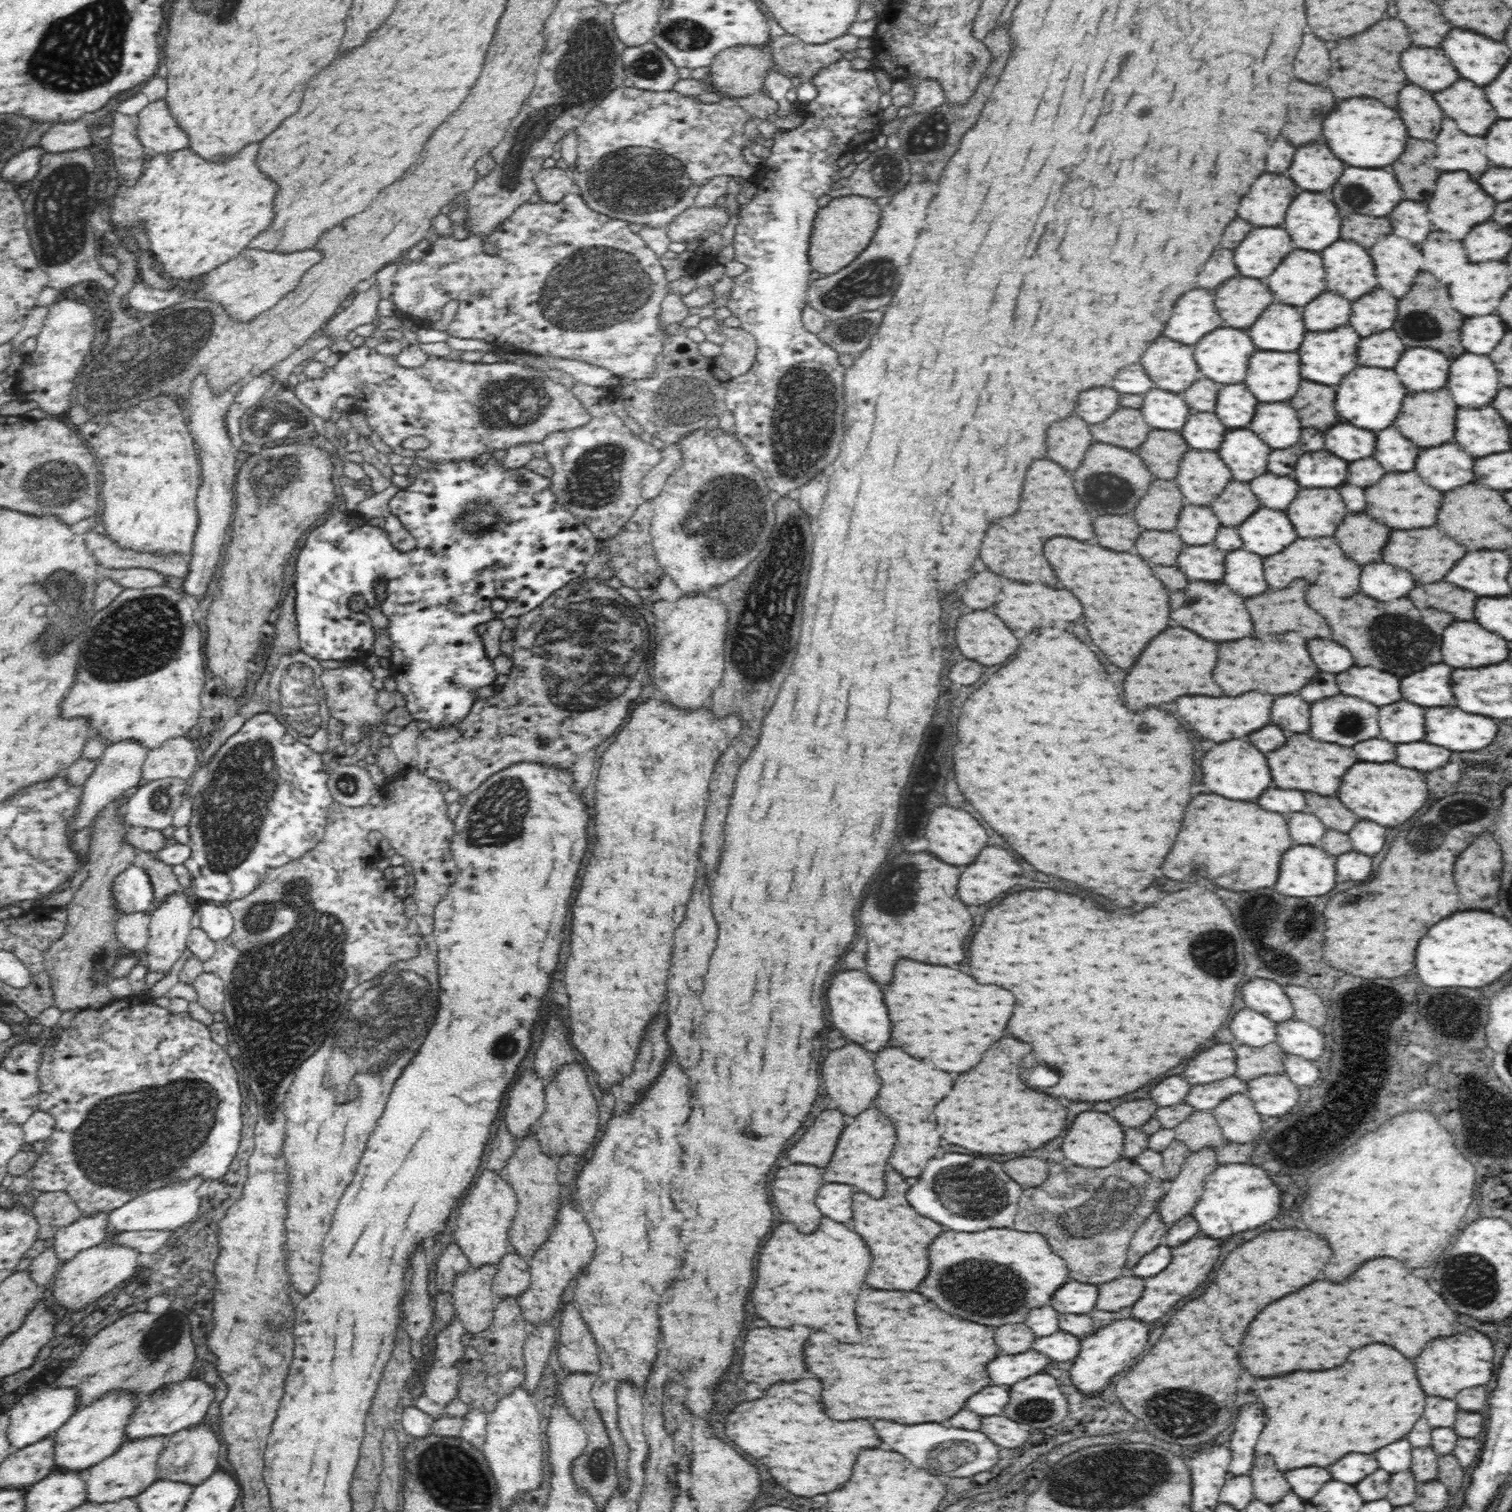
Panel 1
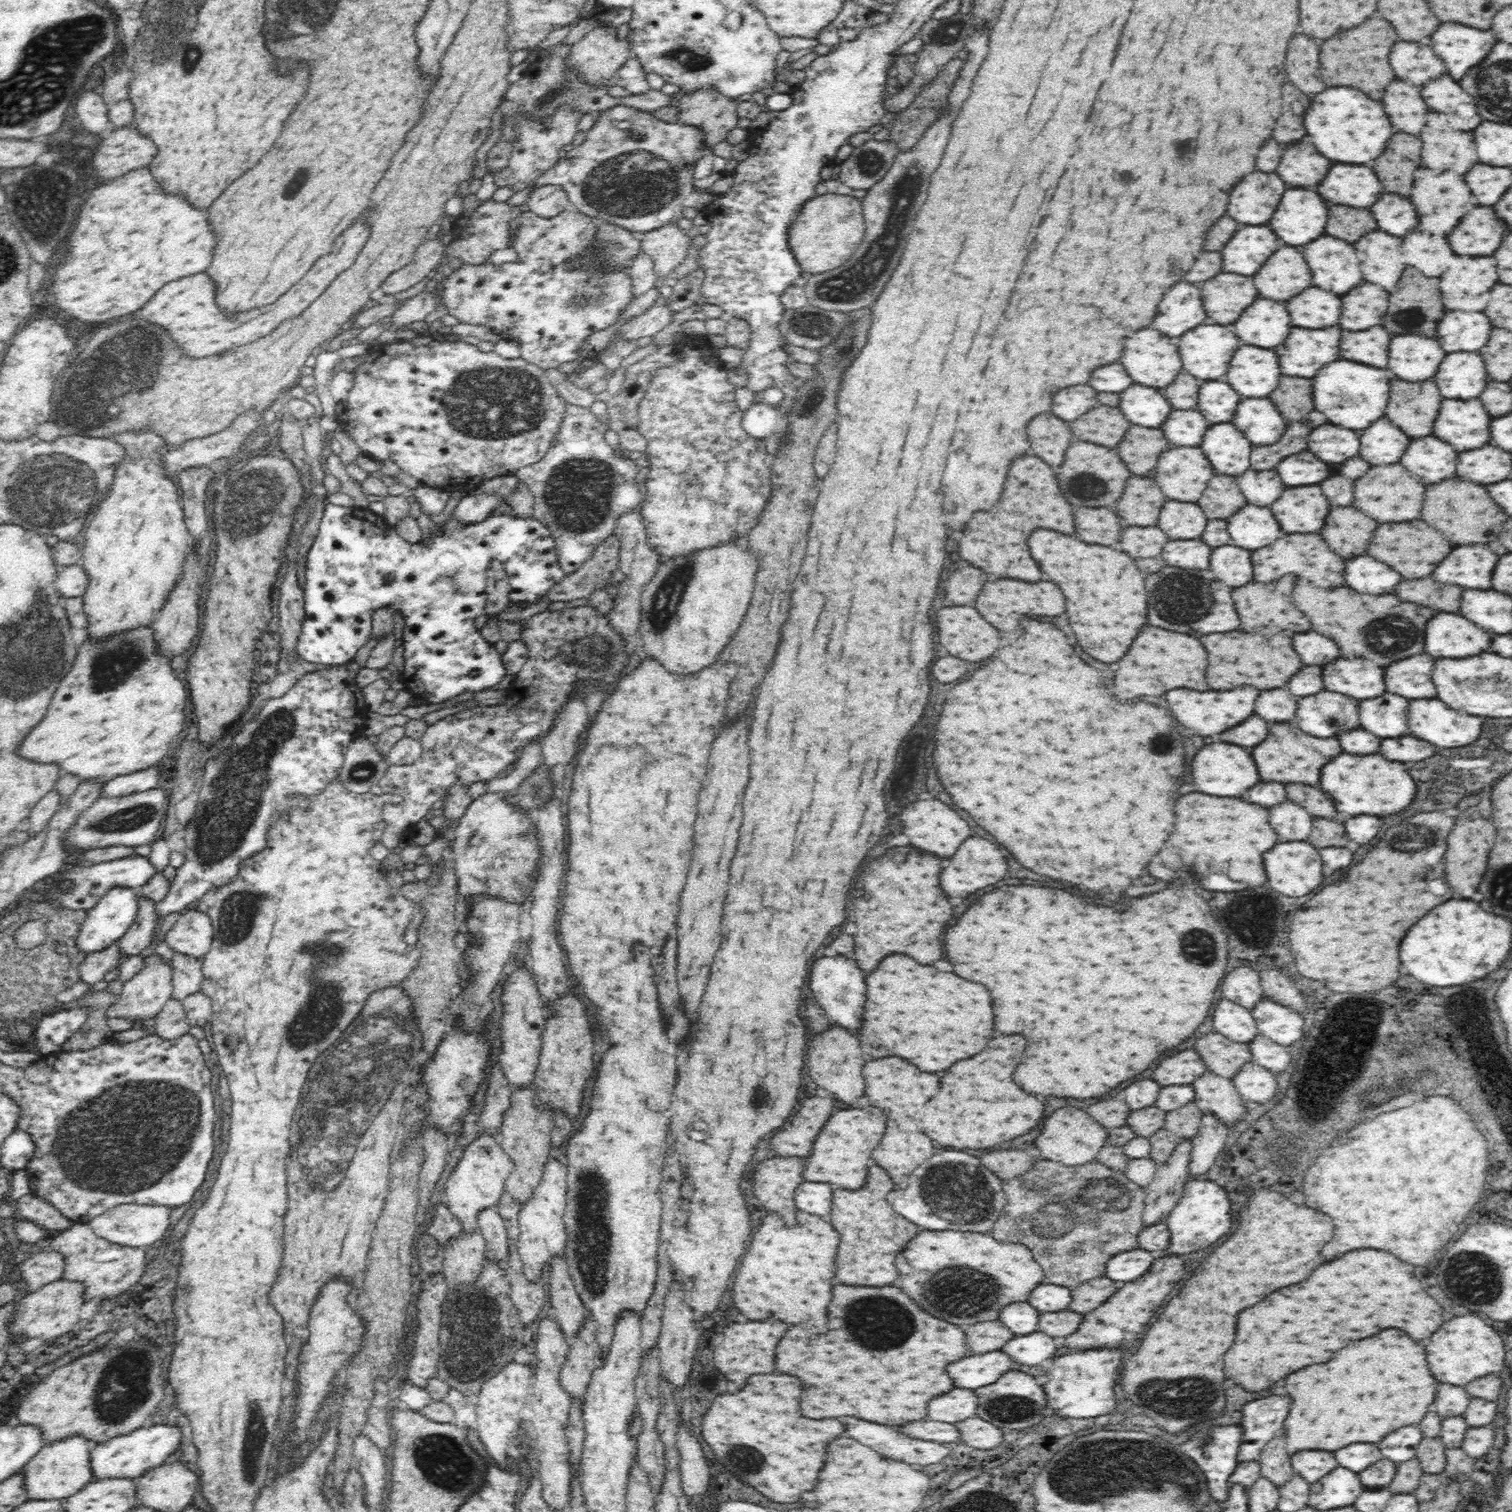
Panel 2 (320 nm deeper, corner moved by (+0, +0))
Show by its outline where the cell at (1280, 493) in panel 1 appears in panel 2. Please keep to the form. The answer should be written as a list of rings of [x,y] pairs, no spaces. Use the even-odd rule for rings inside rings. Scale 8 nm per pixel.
[[[1248,469],[1245,473],[1235,477],[1248,503],[1256,506],[1270,506],[1276,498],[1280,498],[1284,484],[1274,470]]]

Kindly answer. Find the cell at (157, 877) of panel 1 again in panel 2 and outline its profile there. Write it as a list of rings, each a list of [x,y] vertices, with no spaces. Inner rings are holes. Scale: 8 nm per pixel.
[[[149,898],[139,899],[139,909],[135,921],[126,934],[123,934],[122,938],[116,942],[122,956],[141,955],[147,946],[154,943],[154,935],[163,919],[156,912],[156,903]]]

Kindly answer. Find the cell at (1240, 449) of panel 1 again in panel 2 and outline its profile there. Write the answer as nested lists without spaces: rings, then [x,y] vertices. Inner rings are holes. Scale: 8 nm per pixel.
[[[1232,422],[1213,424],[1207,428],[1199,447],[1212,463],[1217,474],[1237,477],[1250,469],[1250,453],[1253,445]]]

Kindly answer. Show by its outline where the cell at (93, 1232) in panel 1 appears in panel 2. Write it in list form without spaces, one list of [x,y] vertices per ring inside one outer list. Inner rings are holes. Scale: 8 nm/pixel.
[[[45,1249],[44,1252],[36,1253],[18,1265],[18,1272],[24,1282],[26,1282],[26,1291],[28,1294],[37,1292],[40,1288],[59,1280],[65,1267],[65,1256],[51,1249]]]

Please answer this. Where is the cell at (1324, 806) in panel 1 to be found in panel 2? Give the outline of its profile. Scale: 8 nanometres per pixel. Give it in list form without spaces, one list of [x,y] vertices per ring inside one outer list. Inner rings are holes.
[[[1286,784],[1288,798],[1302,808],[1306,808],[1313,817],[1336,818],[1336,808],[1332,800],[1316,786],[1304,786],[1304,784]]]

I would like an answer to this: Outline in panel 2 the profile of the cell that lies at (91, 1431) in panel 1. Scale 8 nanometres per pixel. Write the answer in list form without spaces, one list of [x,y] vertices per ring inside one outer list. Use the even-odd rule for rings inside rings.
[[[82,1436],[46,1443],[22,1468],[29,1500],[63,1500],[80,1492],[80,1489],[92,1482],[89,1454],[93,1446],[94,1444]]]

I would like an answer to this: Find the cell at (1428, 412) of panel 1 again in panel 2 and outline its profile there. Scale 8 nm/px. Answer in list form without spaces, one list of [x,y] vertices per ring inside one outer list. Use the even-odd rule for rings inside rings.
[[[1392,378],[1390,384],[1392,388],[1386,416],[1412,438],[1430,436],[1442,404],[1436,384],[1428,380],[1420,384],[1404,384],[1404,380],[1396,378]]]

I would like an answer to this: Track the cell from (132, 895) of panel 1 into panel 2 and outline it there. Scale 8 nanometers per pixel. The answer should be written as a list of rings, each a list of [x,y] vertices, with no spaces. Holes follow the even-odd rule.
[[[114,886],[91,908],[79,926],[75,945],[86,955],[101,952],[110,944],[115,944],[119,938],[132,926],[139,909],[139,899],[136,890],[126,886]]]

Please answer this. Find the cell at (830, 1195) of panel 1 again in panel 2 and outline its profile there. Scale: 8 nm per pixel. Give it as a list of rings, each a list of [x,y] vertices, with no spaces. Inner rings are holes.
[[[801,1182],[802,1186],[796,1188],[796,1206],[808,1214],[824,1216],[830,1212],[832,1204],[832,1188],[830,1184],[820,1182]]]

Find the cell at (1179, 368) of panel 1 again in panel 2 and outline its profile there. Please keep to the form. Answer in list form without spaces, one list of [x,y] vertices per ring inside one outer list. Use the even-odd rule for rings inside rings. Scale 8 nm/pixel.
[[[1142,328],[1142,330],[1134,332],[1124,342],[1124,352],[1122,352],[1120,362],[1124,364],[1128,376],[1134,383],[1160,390],[1167,387],[1180,372],[1184,372],[1179,357],[1178,345],[1174,343],[1174,339],[1164,336],[1162,332],[1152,330],[1152,328]]]

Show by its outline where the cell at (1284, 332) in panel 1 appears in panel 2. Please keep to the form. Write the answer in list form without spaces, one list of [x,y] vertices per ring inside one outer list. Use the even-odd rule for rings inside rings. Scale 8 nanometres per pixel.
[[[1258,298],[1246,308],[1240,320],[1236,320],[1234,332],[1238,334],[1240,342],[1250,346],[1280,346],[1290,332],[1290,316],[1286,310],[1286,302],[1280,304],[1274,300]]]

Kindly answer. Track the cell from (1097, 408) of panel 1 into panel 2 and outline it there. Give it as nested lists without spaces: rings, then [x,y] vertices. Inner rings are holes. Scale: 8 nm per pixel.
[[[1070,386],[1056,392],[1052,400],[1052,412],[1062,420],[1076,420],[1091,408],[1100,404],[1096,398],[1097,390],[1088,386]]]

